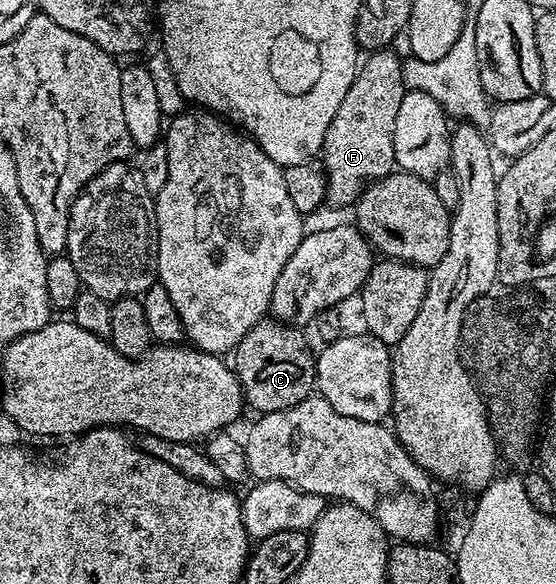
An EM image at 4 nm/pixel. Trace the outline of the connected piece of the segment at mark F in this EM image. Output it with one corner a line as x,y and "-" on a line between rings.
389,49
374,51
366,59
369,60
366,63
364,60
358,66
355,81
351,85
351,89
347,89
347,97
343,97
331,125
327,125
327,137
323,141
319,156
320,166
325,172
328,198
330,200
337,199
337,203
341,207
347,206
348,203
348,207
356,204
361,192
370,183
395,171
397,162
395,157
395,116
399,114
399,105
403,105
403,97
407,90
401,72
402,60

